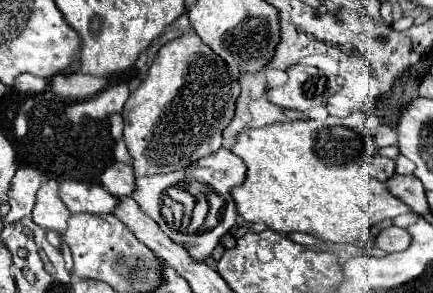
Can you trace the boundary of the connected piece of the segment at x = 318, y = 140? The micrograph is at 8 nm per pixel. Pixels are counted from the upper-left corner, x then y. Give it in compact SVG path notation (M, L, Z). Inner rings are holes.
M353 113L345 119L327 117L323 121L303 119L303 121L285 121L265 125L261 129L247 129L237 135L237 143L231 147L231 153L241 157L247 165L247 175L241 185L231 189L237 213L249 223L265 223L269 229L279 233L301 231L309 233L321 241L331 243L353 243L363 239L369 233L369 227L387 219L409 213L409 205L393 197L385 183L361 175L357 171L359 157L375 155L375 149L369 145L369 137L359 131L367 131L365 115Z

